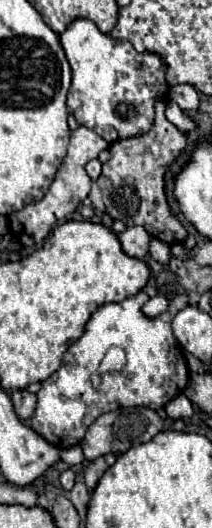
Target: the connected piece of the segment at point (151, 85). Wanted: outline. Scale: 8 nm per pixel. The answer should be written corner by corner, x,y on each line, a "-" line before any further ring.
87,18
73,20
59,38
61,38
61,46
65,50
65,56
69,60
71,74
73,74
73,82
71,82
69,96
67,96
67,110
69,114
75,116
77,124
91,128
93,132
103,136
107,142
141,136
149,132
153,126
153,116
155,116
155,110
153,110
155,96
159,92
167,92
169,88
165,82
165,66
161,58
157,54
137,54
129,42
113,40
111,36
103,34

